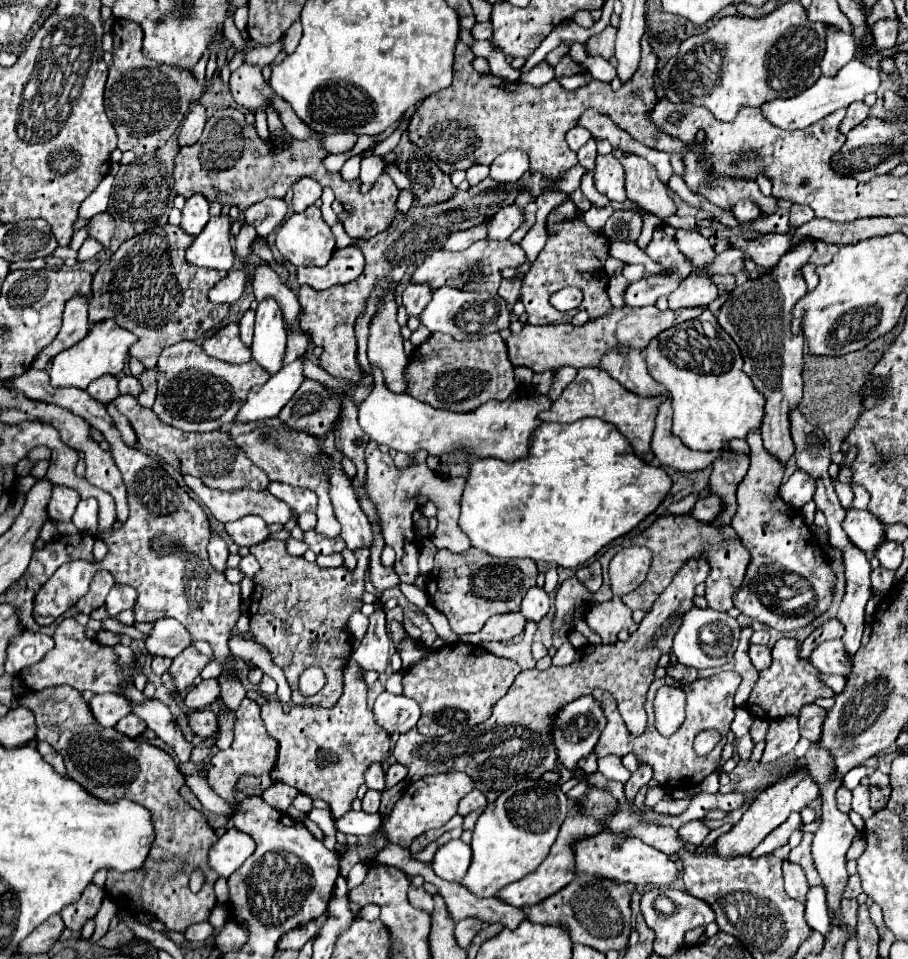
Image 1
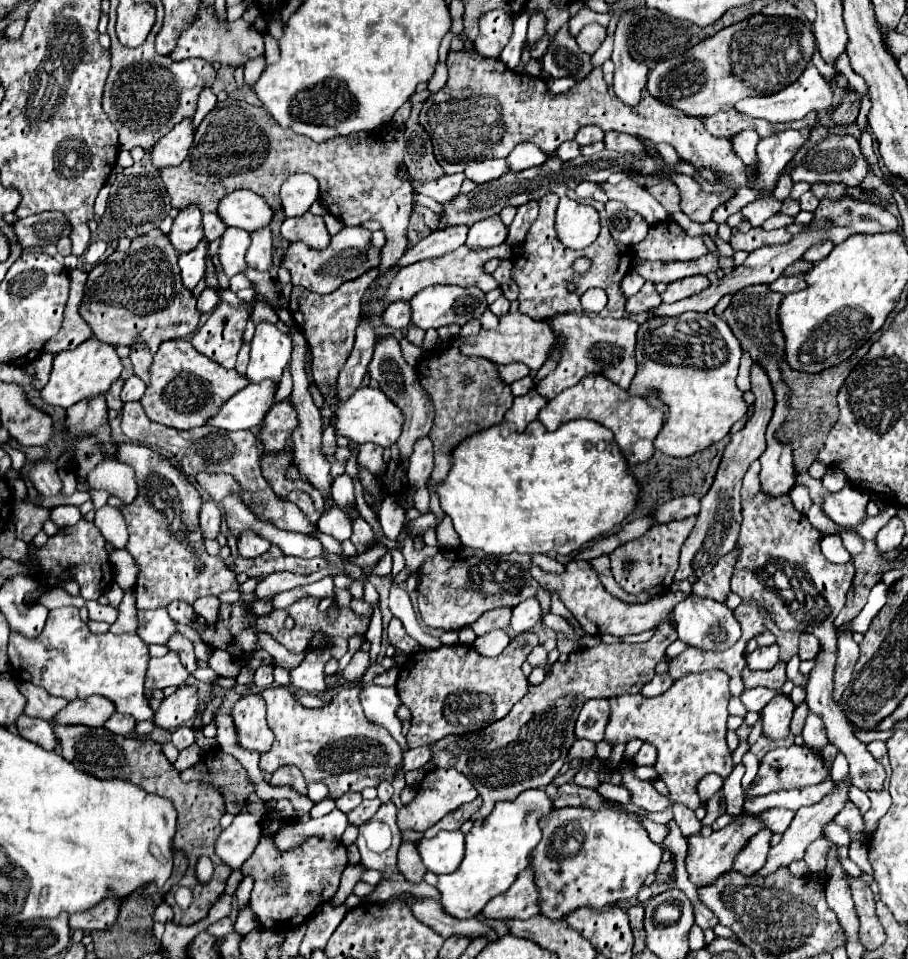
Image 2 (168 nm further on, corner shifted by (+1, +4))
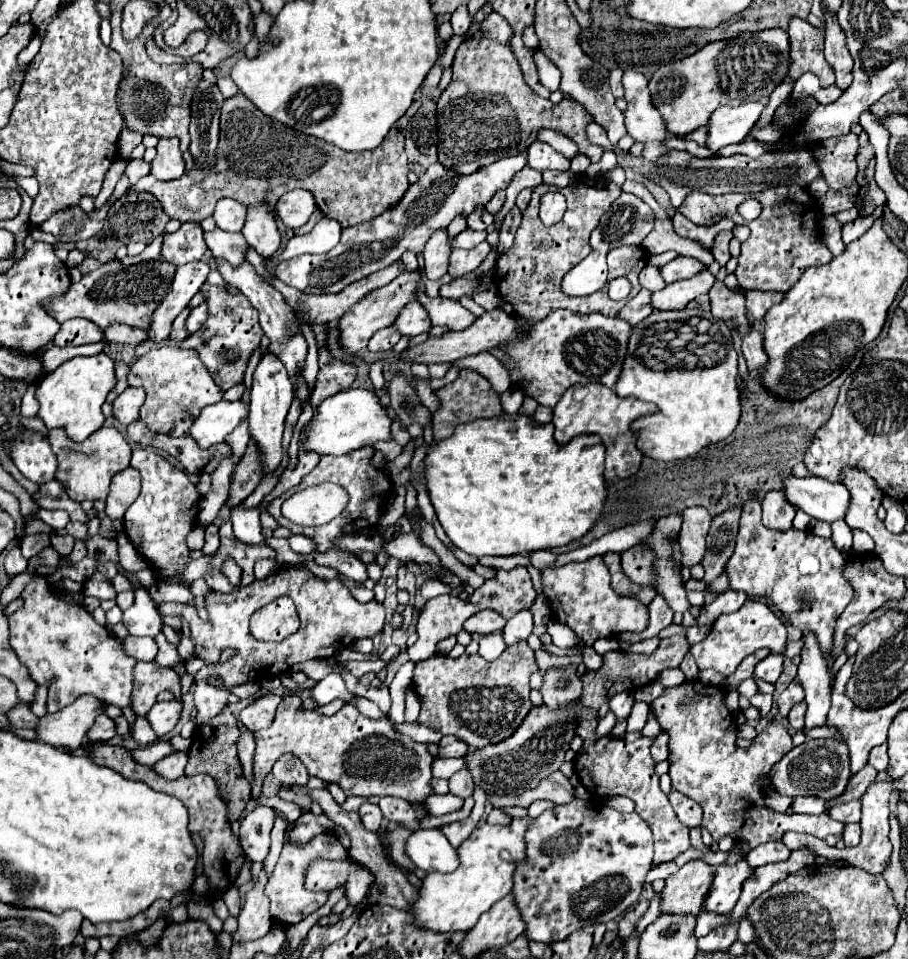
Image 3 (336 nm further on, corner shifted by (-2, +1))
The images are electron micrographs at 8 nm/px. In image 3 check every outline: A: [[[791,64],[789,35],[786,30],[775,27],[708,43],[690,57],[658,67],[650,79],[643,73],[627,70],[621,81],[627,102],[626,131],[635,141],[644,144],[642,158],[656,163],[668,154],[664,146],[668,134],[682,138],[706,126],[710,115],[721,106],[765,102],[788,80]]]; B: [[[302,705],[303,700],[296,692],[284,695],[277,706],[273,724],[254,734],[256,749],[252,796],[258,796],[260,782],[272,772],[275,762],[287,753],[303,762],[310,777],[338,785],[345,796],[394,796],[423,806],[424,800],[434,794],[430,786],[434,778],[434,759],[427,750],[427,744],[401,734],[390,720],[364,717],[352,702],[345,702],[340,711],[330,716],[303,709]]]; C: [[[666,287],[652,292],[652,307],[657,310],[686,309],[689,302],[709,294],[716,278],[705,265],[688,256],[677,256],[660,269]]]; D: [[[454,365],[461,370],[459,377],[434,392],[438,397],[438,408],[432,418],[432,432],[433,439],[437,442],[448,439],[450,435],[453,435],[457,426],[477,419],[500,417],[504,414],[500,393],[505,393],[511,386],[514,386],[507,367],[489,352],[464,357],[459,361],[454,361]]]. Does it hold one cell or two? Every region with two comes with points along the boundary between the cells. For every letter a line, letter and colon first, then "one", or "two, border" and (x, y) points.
A: two, border (649, 79), (647, 86), (650, 100), (665, 123), (667, 134)
B: one
C: two, border (705, 268), (693, 276), (666, 284)
D: two, border (460, 369), (468, 368), (474, 370), (499, 394)

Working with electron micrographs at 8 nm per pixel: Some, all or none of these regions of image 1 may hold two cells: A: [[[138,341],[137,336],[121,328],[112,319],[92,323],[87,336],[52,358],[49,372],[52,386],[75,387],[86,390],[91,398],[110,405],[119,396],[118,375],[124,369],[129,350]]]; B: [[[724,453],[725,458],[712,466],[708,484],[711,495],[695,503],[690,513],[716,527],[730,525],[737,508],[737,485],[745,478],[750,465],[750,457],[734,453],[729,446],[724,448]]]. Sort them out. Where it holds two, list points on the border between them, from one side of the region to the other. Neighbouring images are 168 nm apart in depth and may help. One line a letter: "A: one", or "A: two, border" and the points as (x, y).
A: two, border (117, 377), (113, 373), (104, 373), (93, 379), (86, 389)
B: two, border (711, 495), (717, 494), (724, 504), (724, 509), (711, 521)

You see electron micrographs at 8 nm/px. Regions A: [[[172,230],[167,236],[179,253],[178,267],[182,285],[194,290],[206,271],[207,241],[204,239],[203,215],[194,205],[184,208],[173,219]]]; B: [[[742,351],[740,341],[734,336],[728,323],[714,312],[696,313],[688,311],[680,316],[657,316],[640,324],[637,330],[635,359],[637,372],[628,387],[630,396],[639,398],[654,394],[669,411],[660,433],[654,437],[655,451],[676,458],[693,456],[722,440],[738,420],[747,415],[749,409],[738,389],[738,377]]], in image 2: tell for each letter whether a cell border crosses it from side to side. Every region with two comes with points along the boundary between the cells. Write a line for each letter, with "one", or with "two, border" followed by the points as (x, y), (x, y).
A: two, border (203, 237), (192, 250), (179, 254)
B: one

